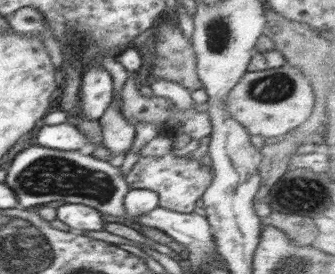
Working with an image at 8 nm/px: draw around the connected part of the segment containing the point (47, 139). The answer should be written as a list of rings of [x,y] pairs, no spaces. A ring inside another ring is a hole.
[[[62,122],[52,126],[44,125],[37,128],[34,134],[36,134],[36,144],[38,146],[44,146],[44,148],[52,150],[62,152],[78,150],[83,152],[88,151],[90,148],[87,136],[69,122]]]

